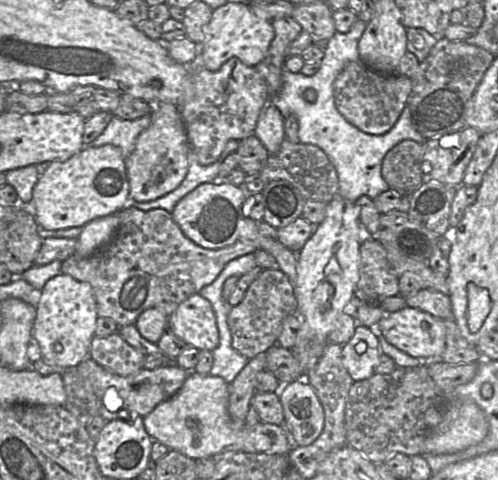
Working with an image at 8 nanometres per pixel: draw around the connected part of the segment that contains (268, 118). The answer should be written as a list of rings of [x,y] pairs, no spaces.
[[[268,103],[262,110],[254,134],[267,149],[269,155],[278,153],[283,140],[285,118],[272,104]]]

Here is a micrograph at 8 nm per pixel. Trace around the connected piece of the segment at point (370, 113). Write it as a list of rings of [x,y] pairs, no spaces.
[[[362,61],[349,62],[334,82],[335,105],[339,113],[353,126],[364,133],[382,135],[388,132],[399,119],[412,91],[411,79],[400,73],[383,74],[367,67]]]

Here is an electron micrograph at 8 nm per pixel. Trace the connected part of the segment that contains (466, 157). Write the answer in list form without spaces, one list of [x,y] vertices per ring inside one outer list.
[[[473,127],[459,131],[460,145],[442,148],[436,138],[425,141],[422,162],[424,183],[432,180],[459,187],[482,134]]]

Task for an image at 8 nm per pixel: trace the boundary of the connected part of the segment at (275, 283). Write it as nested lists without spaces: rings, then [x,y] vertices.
[[[263,269],[248,287],[242,301],[229,308],[227,322],[233,348],[247,359],[265,353],[277,344],[282,322],[290,314],[297,314],[294,285],[280,269]]]

